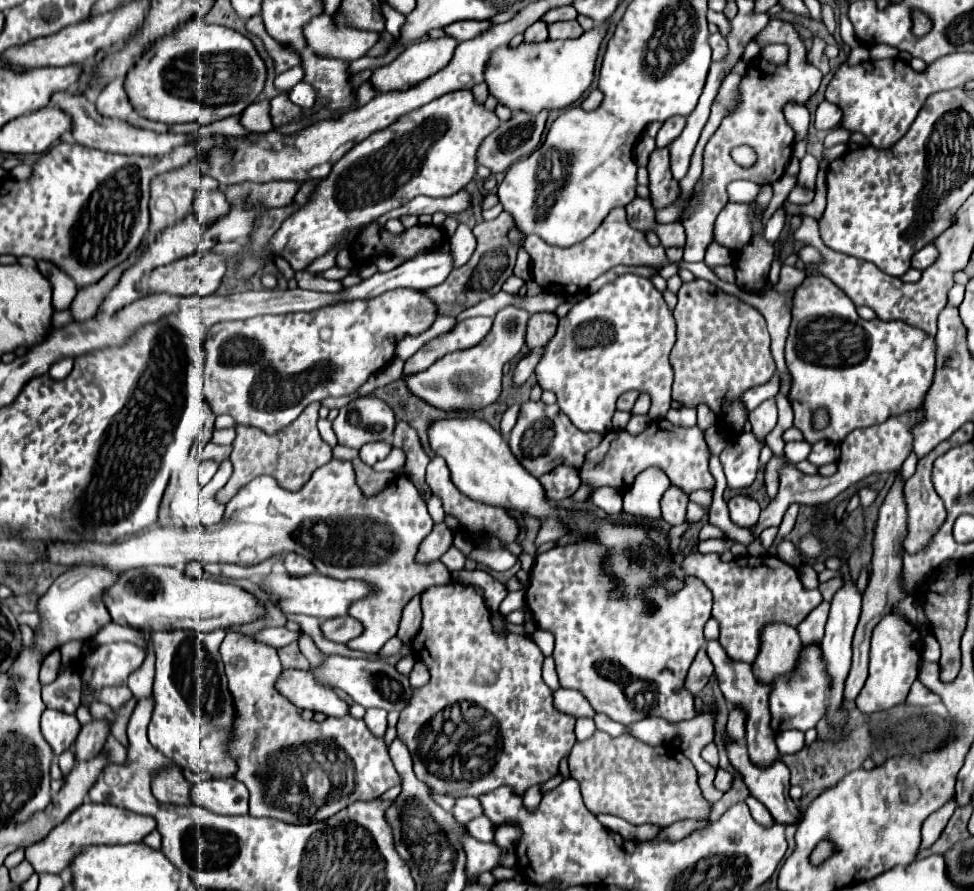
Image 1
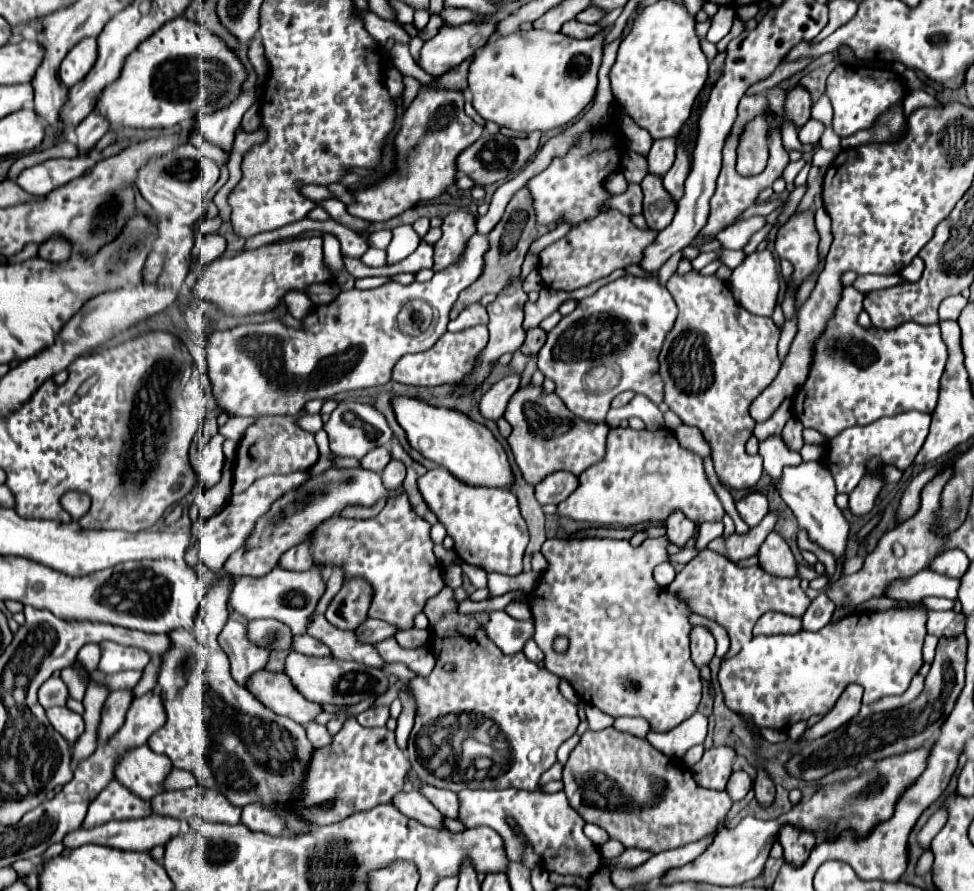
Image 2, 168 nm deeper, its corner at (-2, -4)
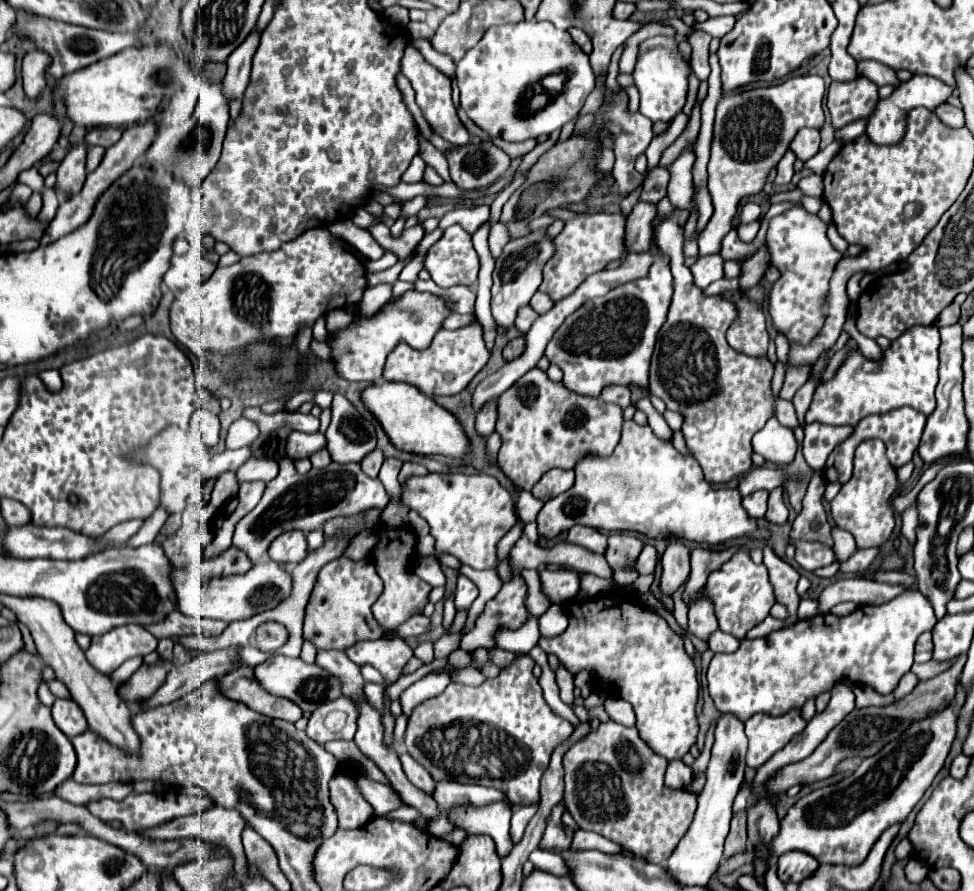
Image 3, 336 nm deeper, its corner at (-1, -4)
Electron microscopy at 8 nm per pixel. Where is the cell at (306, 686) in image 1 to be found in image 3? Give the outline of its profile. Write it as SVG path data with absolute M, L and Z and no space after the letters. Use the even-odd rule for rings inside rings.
M242 666L226 676L222 676L216 684L224 696L230 700L236 700L240 704L246 704L254 712L260 712L262 716L280 718L286 722L296 722L300 718L300 708L286 698L268 694L252 676L252 668Z

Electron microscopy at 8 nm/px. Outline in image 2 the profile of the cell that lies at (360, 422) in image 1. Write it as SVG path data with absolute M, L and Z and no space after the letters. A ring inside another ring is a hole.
M353 400L339 402L337 408L333 410L329 422L323 426L323 430L329 436L329 446L331 446L333 454L337 454L337 456L351 456L351 458L359 458L359 460L369 450L389 444L389 440L393 436L385 416L375 406L363 404L363 402L353 402Z

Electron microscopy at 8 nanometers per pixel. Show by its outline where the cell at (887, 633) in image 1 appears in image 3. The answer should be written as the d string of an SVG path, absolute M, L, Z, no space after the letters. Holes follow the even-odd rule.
M902 592L890 602L872 606L858 606L852 614L840 618L834 614L818 614L812 620L798 620L790 626L770 632L768 636L742 640L740 648L730 654L714 654L706 678L708 678L708 692L716 704L716 708L726 714L734 714L740 720L748 720L750 716L764 712L770 716L782 716L790 708L802 708L810 696L818 696L824 690L830 690L840 678L848 680L862 680L862 684L872 686L880 694L890 694L896 688L898 680L910 670L914 644L918 636L926 630L932 630L936 624L932 606L928 598L920 592Z

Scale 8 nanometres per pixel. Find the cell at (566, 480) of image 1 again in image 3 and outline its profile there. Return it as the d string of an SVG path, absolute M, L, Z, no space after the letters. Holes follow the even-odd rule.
M556 468L556 470L546 472L536 482L536 486L532 488L532 494L538 500L546 502L546 500L550 500L550 498L554 498L554 496L570 490L572 484L574 484L574 470L560 470L560 468Z

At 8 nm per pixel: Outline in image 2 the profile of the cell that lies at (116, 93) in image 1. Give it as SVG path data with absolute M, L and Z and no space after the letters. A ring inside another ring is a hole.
M91 112L91 114L77 126L77 130L75 130L79 150L89 152L89 150L97 144L97 140L99 140L103 134L107 134L109 130L111 130L109 120L105 120L105 116L101 116L99 112Z

